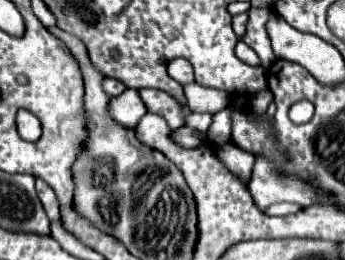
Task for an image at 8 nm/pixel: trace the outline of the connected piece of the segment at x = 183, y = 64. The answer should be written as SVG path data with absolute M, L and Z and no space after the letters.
M174 58L168 62L168 74L180 82L180 84L190 84L194 82L194 72L192 72L192 64L186 58Z

